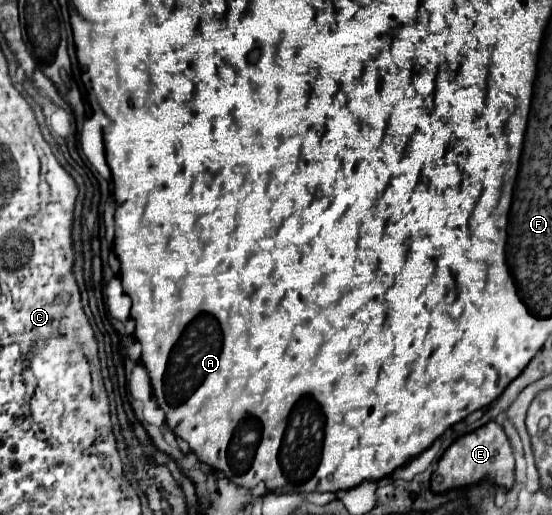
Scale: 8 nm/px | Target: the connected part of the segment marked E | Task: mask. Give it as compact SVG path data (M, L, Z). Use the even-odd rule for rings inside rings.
M489 421L487 425L475 429L473 433L461 435L457 441L453 441L447 447L447 451L437 463L437 469L431 475L431 489L435 493L443 493L453 487L477 483L479 479L485 479L485 477L509 489L513 485L513 469L515 469L515 461L513 461L511 445L505 431L497 421ZM461 471L467 471L467 473L461 473Z

